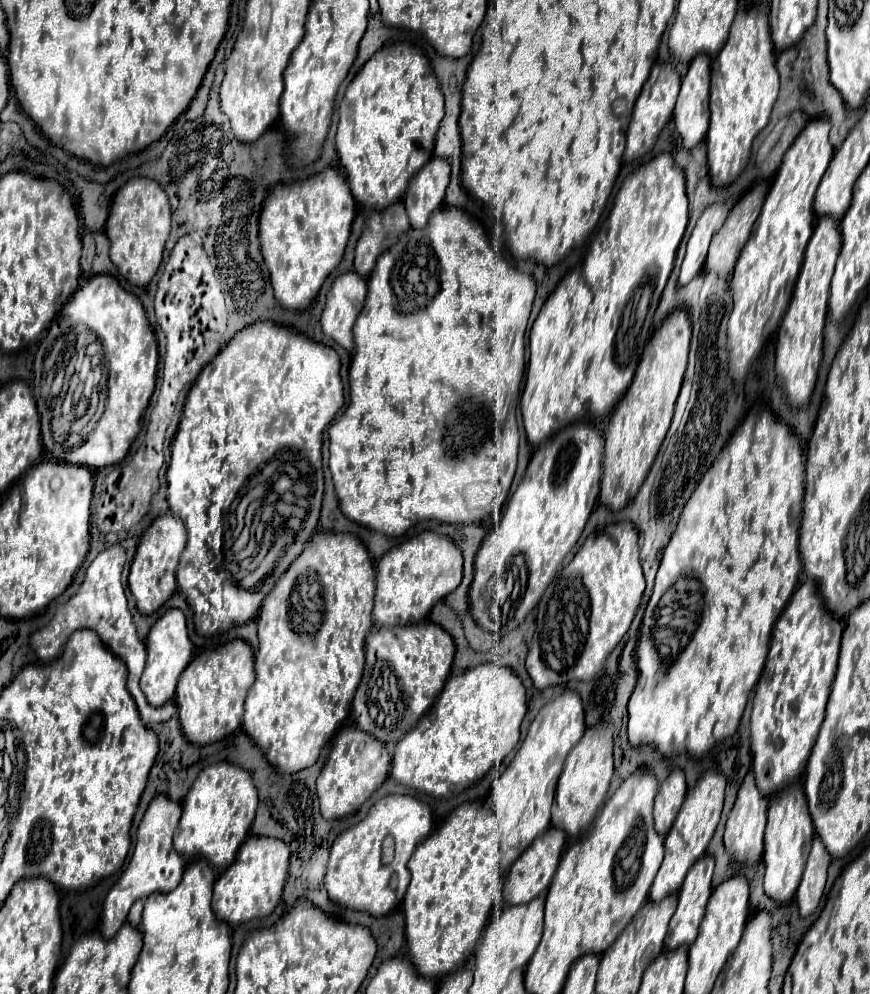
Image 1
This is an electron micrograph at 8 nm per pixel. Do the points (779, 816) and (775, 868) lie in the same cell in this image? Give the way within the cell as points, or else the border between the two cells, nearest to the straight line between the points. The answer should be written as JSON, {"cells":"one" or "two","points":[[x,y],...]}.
{"cells":"one","points":[[771,855]]}

